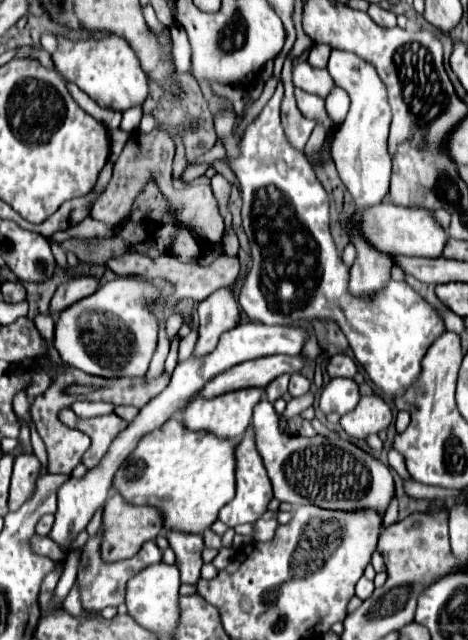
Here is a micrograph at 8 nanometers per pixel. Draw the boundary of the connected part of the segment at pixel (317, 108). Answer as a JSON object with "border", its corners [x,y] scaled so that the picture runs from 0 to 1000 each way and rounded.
{"border":[[[628,139],[628,148],[632,148],[632,161],[637,161],[641,177],[650,177],[650,183],[662,183],[675,192],[684,192],[697,202],[697,208],[701,208],[697,220],[692,220],[692,230],[684,236],[684,245],[679,245],[679,261],[688,261],[688,258],[697,258],[705,252],[705,230],[709,230],[714,208],[718,208],[722,195],[701,183],[688,152],[675,152],[675,148],[654,145],[645,139]]]}

